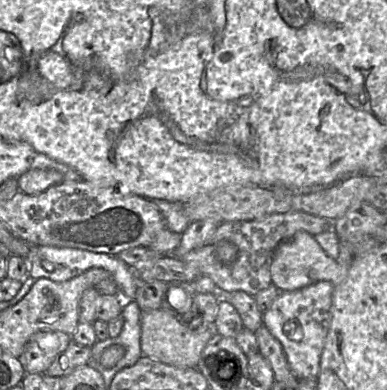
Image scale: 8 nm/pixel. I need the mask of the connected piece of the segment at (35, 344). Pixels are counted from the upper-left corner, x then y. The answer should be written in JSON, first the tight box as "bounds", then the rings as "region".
{"bounds":[19,331,71,374],"region":[[[39,331],[30,337],[19,362],[27,374],[44,374],[71,341],[71,336],[64,332]]]}

